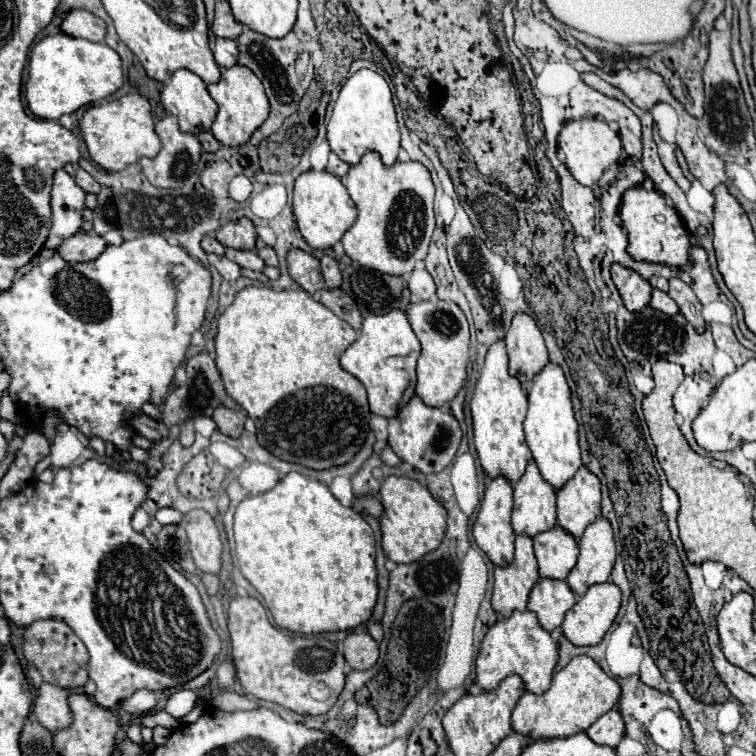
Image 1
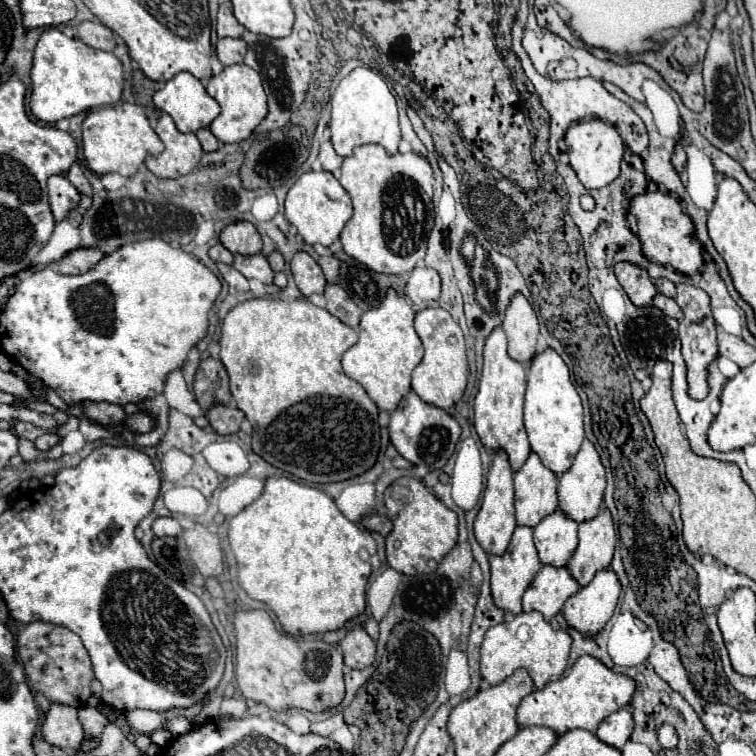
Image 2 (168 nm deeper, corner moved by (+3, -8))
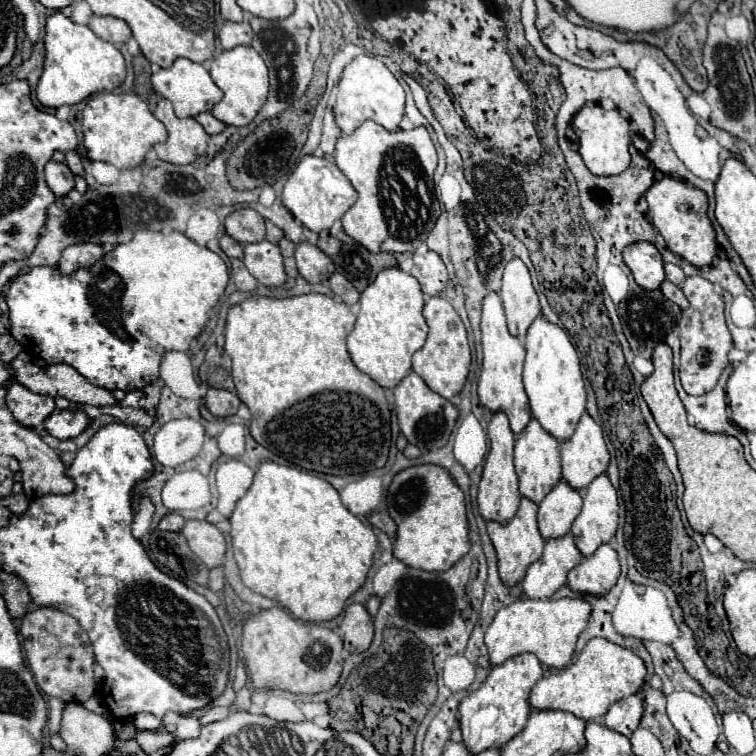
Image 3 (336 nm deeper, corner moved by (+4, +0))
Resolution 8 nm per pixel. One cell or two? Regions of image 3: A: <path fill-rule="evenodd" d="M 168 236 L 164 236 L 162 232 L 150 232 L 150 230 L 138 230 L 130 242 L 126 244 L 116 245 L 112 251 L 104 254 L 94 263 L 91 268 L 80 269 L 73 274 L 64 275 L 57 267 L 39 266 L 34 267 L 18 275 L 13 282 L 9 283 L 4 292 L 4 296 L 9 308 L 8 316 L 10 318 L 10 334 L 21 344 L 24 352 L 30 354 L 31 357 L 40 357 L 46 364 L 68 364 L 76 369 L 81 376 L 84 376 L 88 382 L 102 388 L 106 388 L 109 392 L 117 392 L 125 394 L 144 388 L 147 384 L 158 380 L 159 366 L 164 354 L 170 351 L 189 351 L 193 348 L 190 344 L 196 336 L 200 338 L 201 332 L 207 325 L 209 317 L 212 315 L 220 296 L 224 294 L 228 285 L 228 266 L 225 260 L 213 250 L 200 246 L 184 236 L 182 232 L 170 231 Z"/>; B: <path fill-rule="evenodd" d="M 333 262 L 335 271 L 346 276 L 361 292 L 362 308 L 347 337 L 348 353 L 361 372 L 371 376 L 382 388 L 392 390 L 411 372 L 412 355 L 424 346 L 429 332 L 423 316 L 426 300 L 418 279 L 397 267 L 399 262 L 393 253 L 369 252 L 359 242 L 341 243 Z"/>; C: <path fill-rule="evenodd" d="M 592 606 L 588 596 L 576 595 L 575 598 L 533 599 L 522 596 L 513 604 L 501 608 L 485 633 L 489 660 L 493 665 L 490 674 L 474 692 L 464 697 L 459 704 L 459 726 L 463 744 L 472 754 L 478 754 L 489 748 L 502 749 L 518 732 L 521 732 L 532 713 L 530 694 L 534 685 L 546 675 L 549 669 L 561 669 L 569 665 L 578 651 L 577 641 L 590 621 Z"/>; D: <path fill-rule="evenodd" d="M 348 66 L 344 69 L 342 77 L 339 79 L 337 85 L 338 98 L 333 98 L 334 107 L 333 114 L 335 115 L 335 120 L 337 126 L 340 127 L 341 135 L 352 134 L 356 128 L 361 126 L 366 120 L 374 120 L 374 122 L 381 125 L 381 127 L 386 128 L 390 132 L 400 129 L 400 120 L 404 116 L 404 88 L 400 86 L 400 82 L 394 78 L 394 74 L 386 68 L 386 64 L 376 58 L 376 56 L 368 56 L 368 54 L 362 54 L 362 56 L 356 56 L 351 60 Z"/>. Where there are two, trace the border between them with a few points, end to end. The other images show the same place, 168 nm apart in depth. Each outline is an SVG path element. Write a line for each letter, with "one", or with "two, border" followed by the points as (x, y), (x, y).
A: one
B: two, border (396, 266), (385, 267), (361, 293)
C: two, border (493, 666), (518, 653), (531, 651), (546, 671)
D: one

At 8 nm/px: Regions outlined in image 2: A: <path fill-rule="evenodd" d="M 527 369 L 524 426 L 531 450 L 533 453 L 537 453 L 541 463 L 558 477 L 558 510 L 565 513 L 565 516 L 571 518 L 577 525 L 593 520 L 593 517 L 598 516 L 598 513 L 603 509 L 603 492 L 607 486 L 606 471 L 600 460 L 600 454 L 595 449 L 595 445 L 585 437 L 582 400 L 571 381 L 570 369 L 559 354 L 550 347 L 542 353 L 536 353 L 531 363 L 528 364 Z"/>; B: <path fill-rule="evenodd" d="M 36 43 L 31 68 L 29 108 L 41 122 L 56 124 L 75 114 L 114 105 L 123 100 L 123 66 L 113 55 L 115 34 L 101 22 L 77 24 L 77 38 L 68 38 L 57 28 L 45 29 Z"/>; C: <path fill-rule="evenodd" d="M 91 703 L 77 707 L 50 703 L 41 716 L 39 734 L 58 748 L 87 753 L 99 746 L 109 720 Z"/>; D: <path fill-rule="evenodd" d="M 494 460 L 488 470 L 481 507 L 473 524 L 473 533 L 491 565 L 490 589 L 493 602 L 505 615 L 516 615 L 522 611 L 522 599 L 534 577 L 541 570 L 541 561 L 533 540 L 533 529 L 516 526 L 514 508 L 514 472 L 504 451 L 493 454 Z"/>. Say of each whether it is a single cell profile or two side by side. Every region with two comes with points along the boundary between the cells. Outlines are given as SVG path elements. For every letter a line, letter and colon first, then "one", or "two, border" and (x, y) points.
A: two, border (585, 438), (573, 457), (572, 463), (557, 476)
B: two, border (77, 38), (91, 47), (111, 52)
C: two, border (78, 709), (77, 718), (83, 729), (83, 738), (80, 742), (79, 751)
D: two, border (516, 526), (505, 551), (501, 555), (488, 556)

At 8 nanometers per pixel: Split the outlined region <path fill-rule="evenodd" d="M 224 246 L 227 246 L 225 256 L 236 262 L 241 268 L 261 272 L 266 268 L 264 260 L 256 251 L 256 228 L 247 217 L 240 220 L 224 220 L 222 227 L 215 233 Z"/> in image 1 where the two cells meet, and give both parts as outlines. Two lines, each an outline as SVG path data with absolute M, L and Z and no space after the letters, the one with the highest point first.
M247 217L233 221L224 220L222 227L216 231L215 237L227 248L256 250L256 228Z
M227 248L225 253L228 260L236 262L241 268L252 270L254 272L261 272L266 268L264 260L258 256L257 251L253 250L238 250L235 248Z

